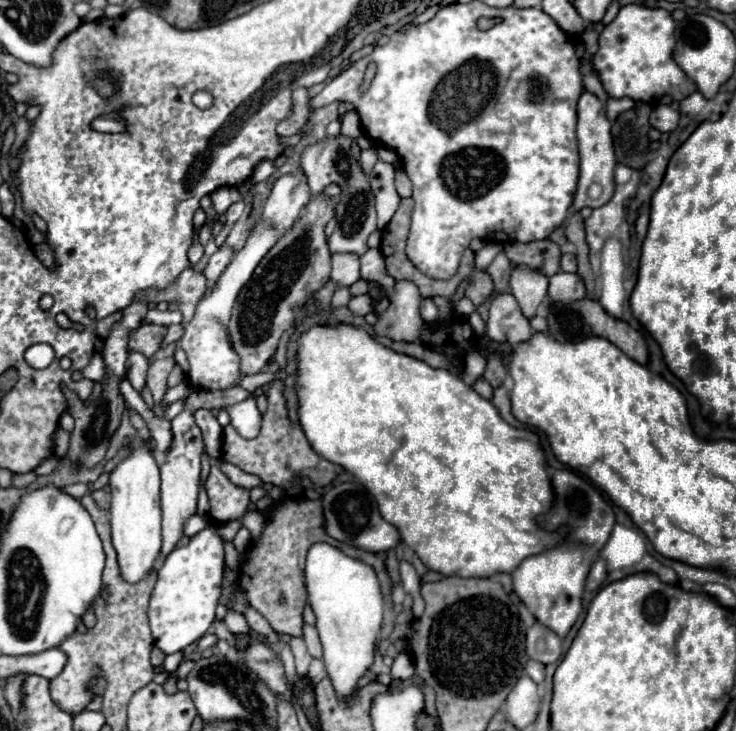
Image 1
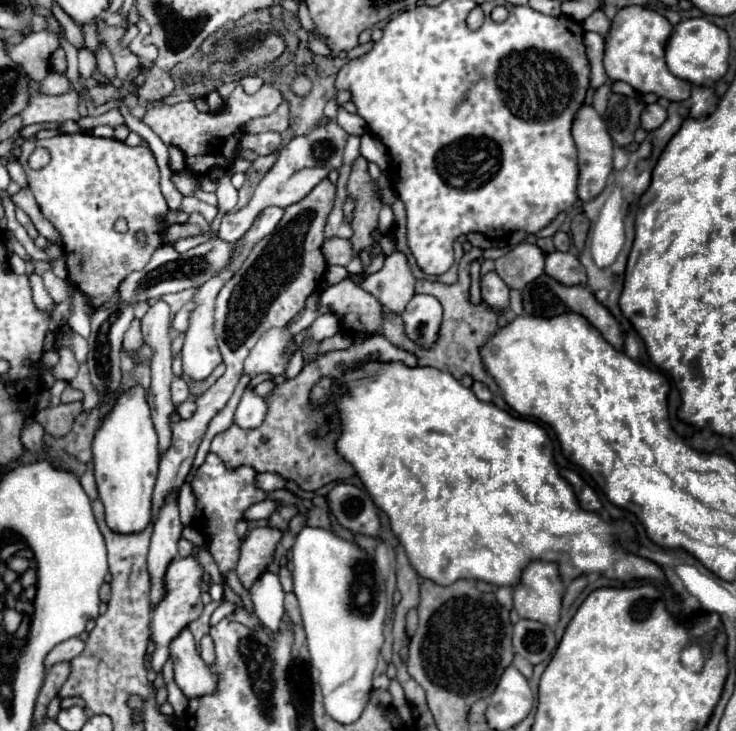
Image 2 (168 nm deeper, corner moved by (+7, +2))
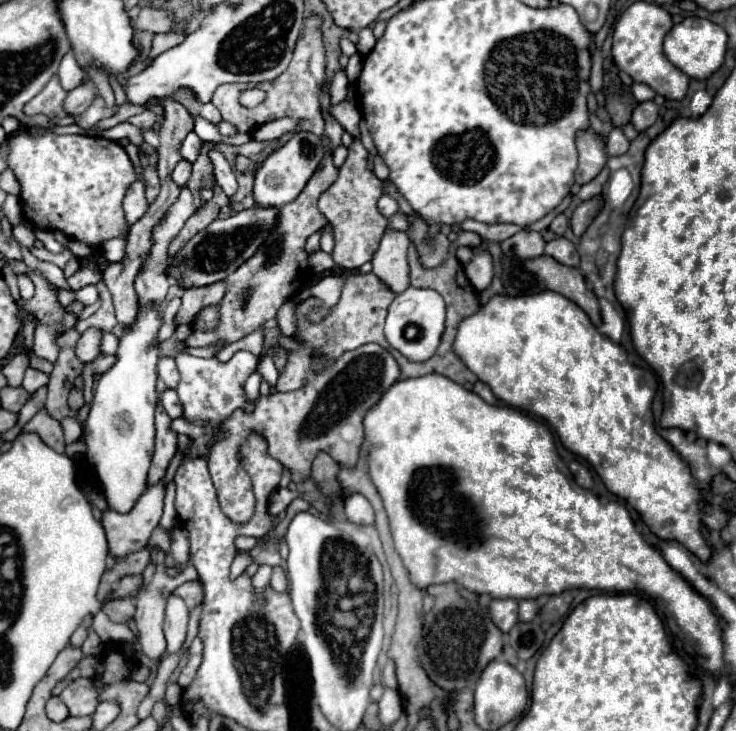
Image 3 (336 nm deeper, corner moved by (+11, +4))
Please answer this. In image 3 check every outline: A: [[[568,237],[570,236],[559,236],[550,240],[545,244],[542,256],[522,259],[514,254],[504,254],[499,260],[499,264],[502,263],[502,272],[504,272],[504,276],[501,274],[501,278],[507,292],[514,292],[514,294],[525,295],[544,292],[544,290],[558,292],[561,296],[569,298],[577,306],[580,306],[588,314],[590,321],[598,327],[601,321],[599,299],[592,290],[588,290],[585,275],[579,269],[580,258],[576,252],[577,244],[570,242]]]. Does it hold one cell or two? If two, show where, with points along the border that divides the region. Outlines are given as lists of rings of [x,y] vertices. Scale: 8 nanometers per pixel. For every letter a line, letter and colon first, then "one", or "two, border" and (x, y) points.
A: two, border (544, 254), (551, 255), (567, 265), (578, 267)

